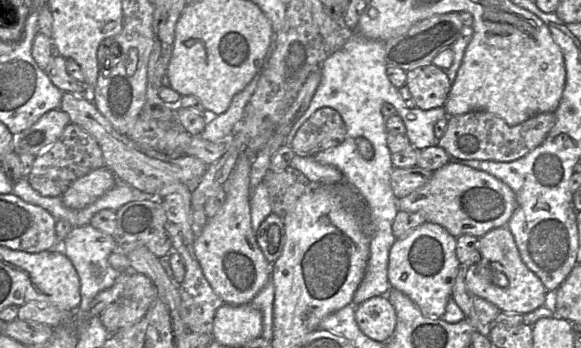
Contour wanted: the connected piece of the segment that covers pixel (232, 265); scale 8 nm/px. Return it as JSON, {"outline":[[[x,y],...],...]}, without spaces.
{"outline":[[[248,148],[241,151],[224,183],[226,200],[222,208],[214,217],[208,218],[194,243],[194,252],[205,278],[225,304],[234,306],[250,303],[271,278],[271,263],[257,245],[251,227],[250,171],[253,158]]]}

